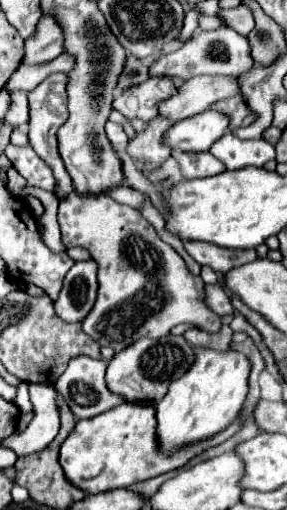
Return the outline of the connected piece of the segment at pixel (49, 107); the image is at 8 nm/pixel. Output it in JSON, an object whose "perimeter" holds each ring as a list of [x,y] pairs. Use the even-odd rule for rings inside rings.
{"perimeter":[[[51,74],[47,76],[35,90],[31,90],[28,93],[29,101],[29,122],[28,122],[28,139],[31,148],[35,150],[35,154],[53,170],[53,176],[55,176],[55,194],[71,194],[73,190],[73,184],[71,184],[71,178],[65,170],[65,164],[57,152],[57,130],[67,122],[69,118],[69,110],[67,110],[67,74]]]}

